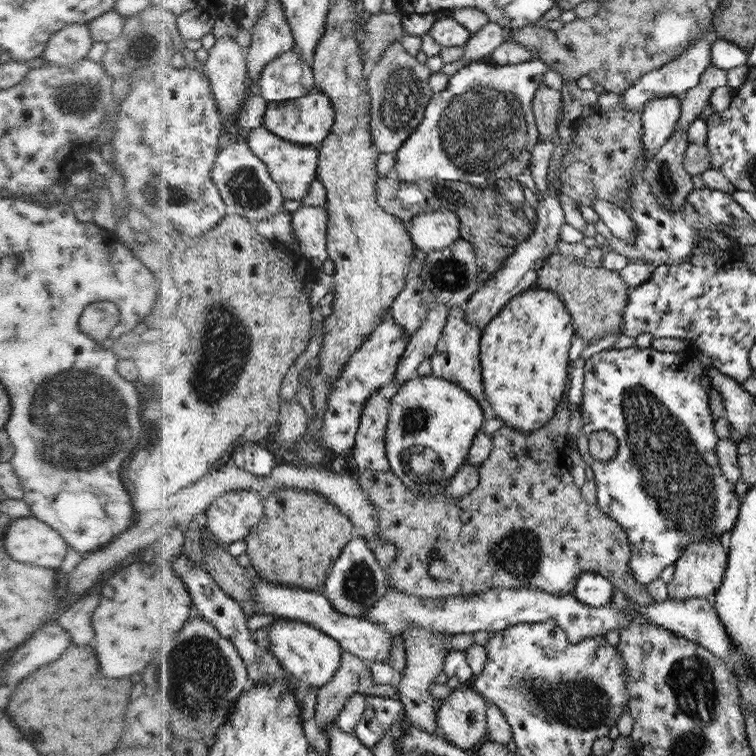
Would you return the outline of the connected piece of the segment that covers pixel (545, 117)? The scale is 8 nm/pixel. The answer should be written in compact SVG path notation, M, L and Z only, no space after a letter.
M542 86L534 96L534 113L537 114L538 129L543 139L552 140L556 134L559 117L558 111L562 103L561 92L549 86Z

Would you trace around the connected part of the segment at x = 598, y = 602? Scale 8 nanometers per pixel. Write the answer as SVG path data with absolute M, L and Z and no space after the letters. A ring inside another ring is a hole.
M586 572L577 581L577 587L570 594L576 596L579 602L597 608L609 605L615 590L612 582L604 576L594 572Z

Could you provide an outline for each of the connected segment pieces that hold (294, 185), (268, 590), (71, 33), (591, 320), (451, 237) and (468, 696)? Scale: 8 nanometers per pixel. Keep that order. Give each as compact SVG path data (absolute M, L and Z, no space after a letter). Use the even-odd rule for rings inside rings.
M266 126L245 133L248 133L249 144L253 152L269 166L270 175L280 185L285 197L302 202L310 194L312 183L318 179L321 147L295 144L294 141L284 139L284 137L274 133Z
M256 576L255 592L257 596L253 596L253 598L265 614L275 617L284 616L312 624L338 640L346 651L363 659L371 662L392 662L392 649L394 649L393 645L398 635L371 622L372 620L368 618L353 617L338 611L324 593L281 586L280 583L271 582L271 580L260 578L260 576Z
M70 23L56 31L41 56L48 65L67 68L78 64L87 56L93 40L86 23Z
M558 239L558 250L546 257L543 267L538 270L538 278L532 284L532 289L544 289L556 292L565 302L566 308L574 312L574 330L580 338L590 342L592 338L604 338L604 336L620 335L624 312L628 304L629 295L634 287L630 287L626 280L622 279L620 272L608 270L602 266L584 266L582 262L588 254L588 246L583 241L568 243Z
M432 209L418 214L411 222L414 244L425 253L441 251L460 239L460 220L452 209Z
M453 687L448 698L437 704L436 723L446 740L470 750L486 734L486 700L474 689Z

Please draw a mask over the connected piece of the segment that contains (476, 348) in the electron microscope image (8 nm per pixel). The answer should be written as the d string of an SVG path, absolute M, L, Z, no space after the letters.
M456 305L449 310L446 326L444 326L442 334L438 339L435 351L431 354L432 361L432 375L437 377L444 377L460 387L466 388L470 391L470 395L478 400L480 407L485 412L486 401L484 378L481 376L481 338L483 329L468 323L465 316L464 306Z

